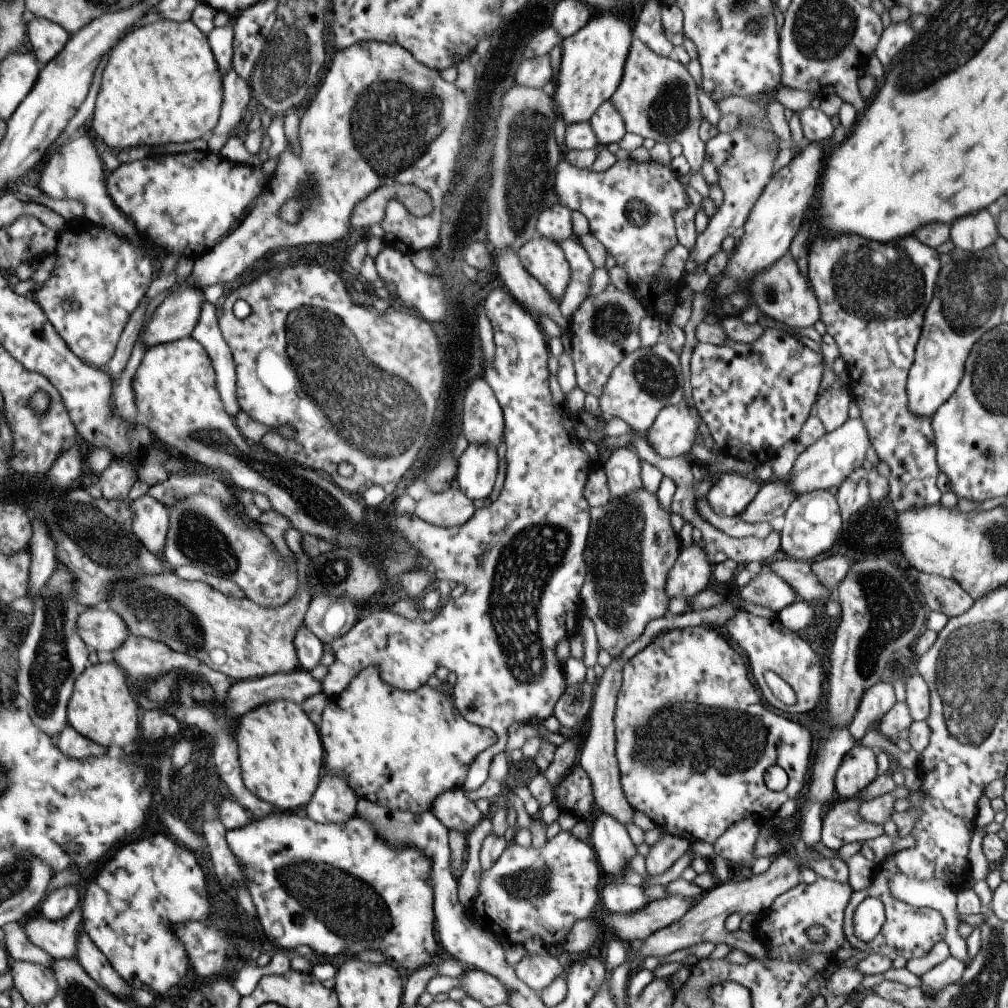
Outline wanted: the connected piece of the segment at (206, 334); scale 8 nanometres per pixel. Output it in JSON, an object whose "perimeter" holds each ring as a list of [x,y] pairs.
{"perimeter":[[[209,300],[202,304],[202,313],[192,337],[208,350],[226,411],[231,416],[236,416],[241,409],[237,400],[236,362],[233,351],[222,333],[217,306]]]}

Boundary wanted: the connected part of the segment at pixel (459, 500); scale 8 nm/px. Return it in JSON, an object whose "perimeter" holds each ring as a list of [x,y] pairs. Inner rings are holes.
{"perimeter":[[[455,483],[441,494],[430,494],[416,502],[417,516],[439,528],[457,528],[465,524],[473,512],[472,501],[459,492]]]}

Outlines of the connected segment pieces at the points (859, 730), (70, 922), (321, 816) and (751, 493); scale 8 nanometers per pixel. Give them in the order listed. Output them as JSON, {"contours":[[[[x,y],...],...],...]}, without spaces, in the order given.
{"contours":[[[[889,679],[867,688],[855,710],[853,719],[846,725],[851,738],[859,743],[861,738],[870,728],[875,727],[876,723],[881,720],[881,716],[888,712],[895,703]]],[[[82,906],[71,912],[71,916],[51,922],[38,911],[36,918],[30,918],[24,926],[25,933],[33,940],[33,944],[41,946],[53,958],[77,959],[77,944],[79,944],[79,924],[84,922]]],[[[335,772],[323,775],[313,800],[306,806],[307,817],[325,824],[345,824],[353,820],[359,804],[355,786],[351,788],[347,778]]],[[[721,474],[712,479],[713,484],[705,498],[717,516],[735,517],[753,500],[761,483],[739,474]]]]}

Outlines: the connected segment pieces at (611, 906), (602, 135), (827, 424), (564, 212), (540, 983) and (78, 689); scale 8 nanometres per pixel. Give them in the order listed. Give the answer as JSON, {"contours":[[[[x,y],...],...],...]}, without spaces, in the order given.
{"contours":[[[[614,880],[601,888],[601,907],[611,914],[631,914],[648,903],[643,887]]],[[[608,101],[597,106],[588,122],[599,147],[617,143],[626,134],[621,116],[617,115],[617,110]]],[[[834,384],[816,398],[812,413],[817,416],[826,432],[839,428],[847,420],[851,395]]],[[[559,204],[547,206],[545,210],[541,210],[537,216],[537,222],[534,223],[535,235],[554,242],[573,237],[572,213],[565,206]]],[[[546,953],[537,956],[524,955],[514,965],[514,974],[527,988],[539,994],[545,986],[549,986],[557,976],[561,976],[561,962]]],[[[95,664],[77,680],[69,702],[68,722],[93,742],[105,746],[131,747],[141,734],[143,708],[133,697],[127,674],[115,664]]]]}

